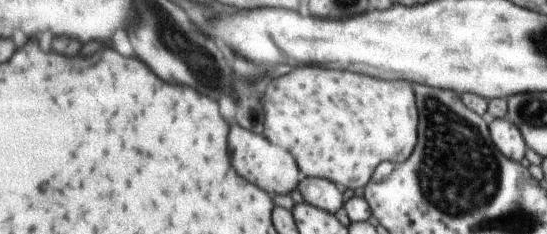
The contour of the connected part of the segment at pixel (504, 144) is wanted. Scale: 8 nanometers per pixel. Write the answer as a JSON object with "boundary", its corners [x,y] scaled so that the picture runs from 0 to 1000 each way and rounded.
{"boundary":[[[912,504],[892,517],[892,556],[901,620],[916,658],[938,688],[956,679],[960,607],[945,543],[931,509]]]}

